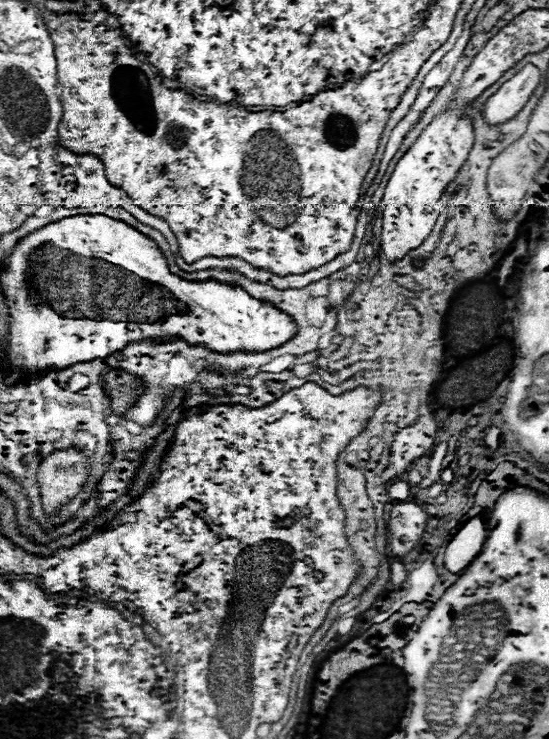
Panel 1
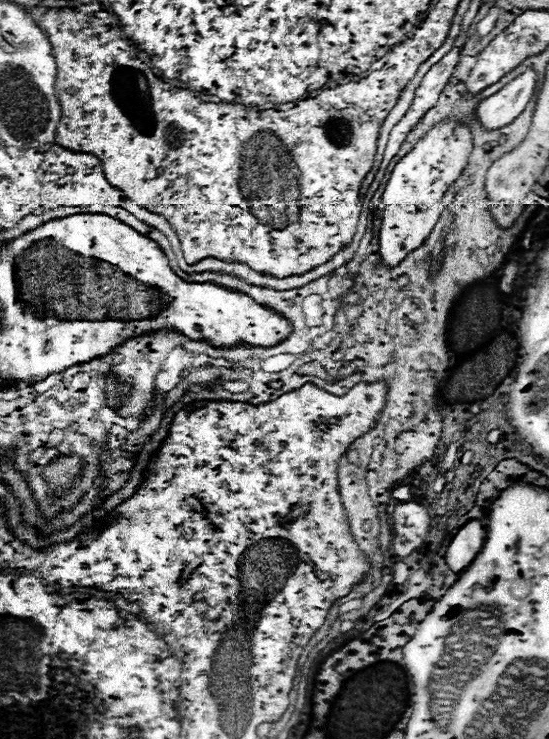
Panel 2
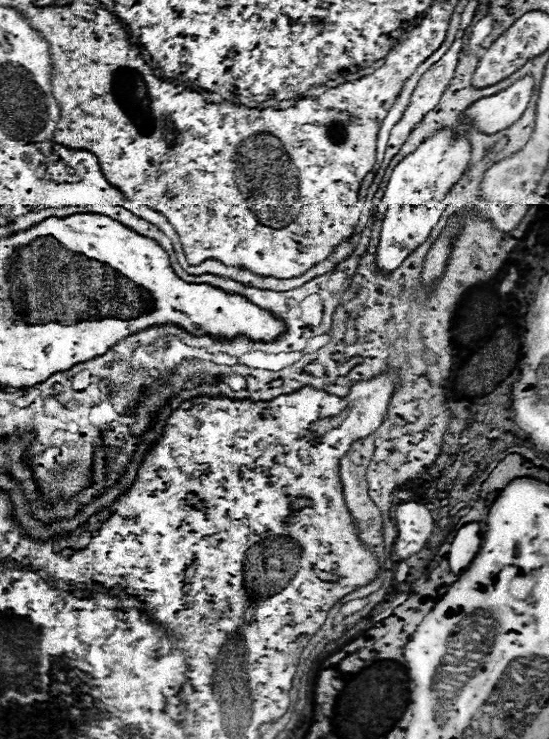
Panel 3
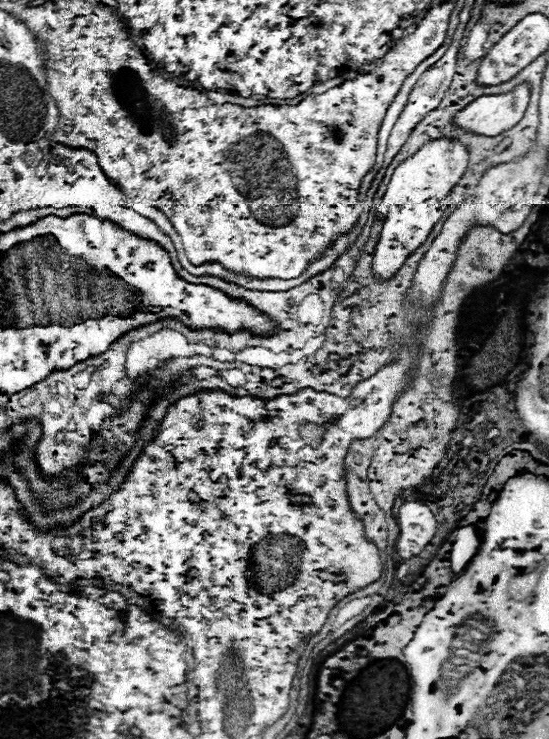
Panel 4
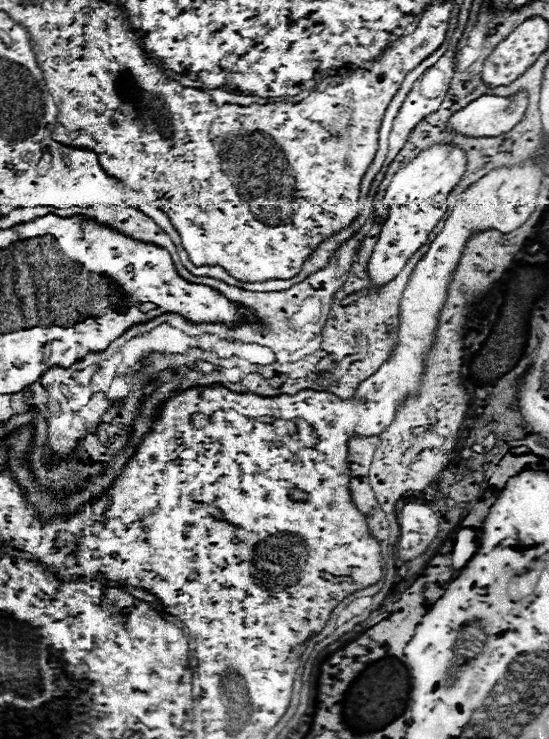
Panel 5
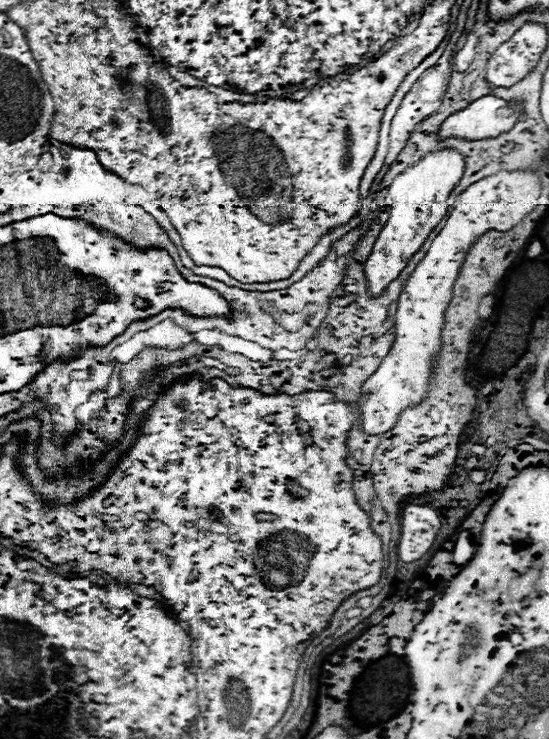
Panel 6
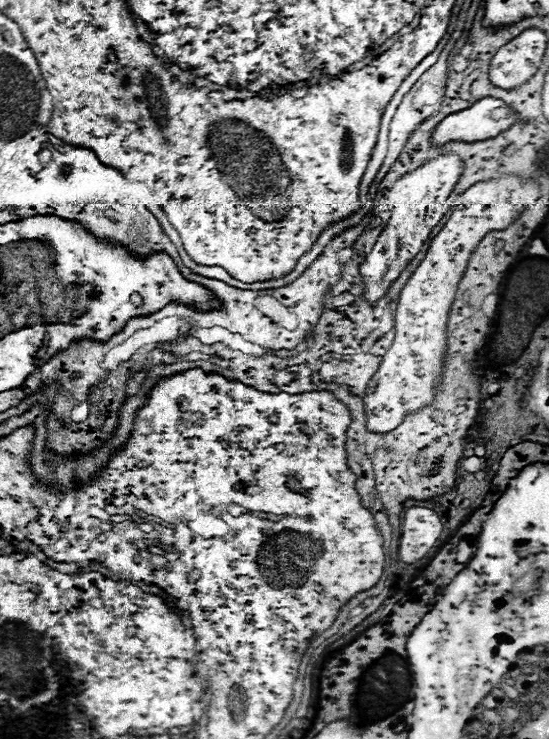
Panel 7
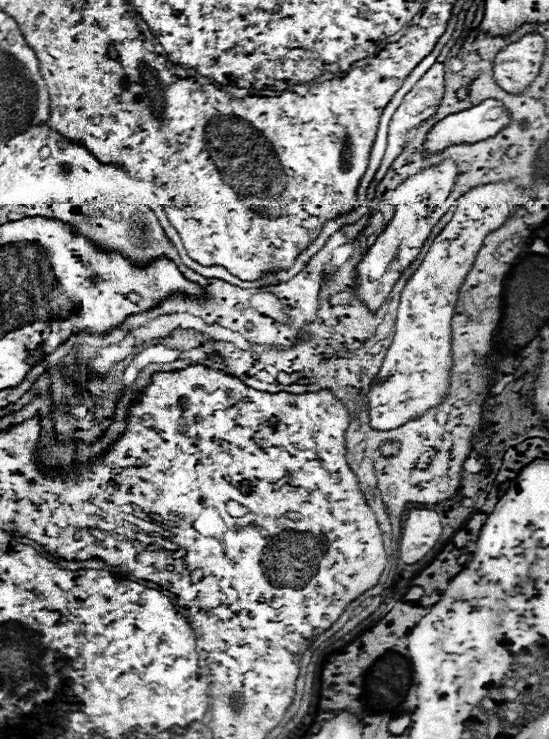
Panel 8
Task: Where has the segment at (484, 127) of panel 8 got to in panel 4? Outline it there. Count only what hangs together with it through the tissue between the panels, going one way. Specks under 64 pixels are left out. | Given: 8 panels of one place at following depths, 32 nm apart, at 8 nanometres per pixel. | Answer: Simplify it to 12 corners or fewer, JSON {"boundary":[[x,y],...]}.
{"boundary":[[526,84],[480,96],[454,116],[466,132],[496,136],[522,120]]}

